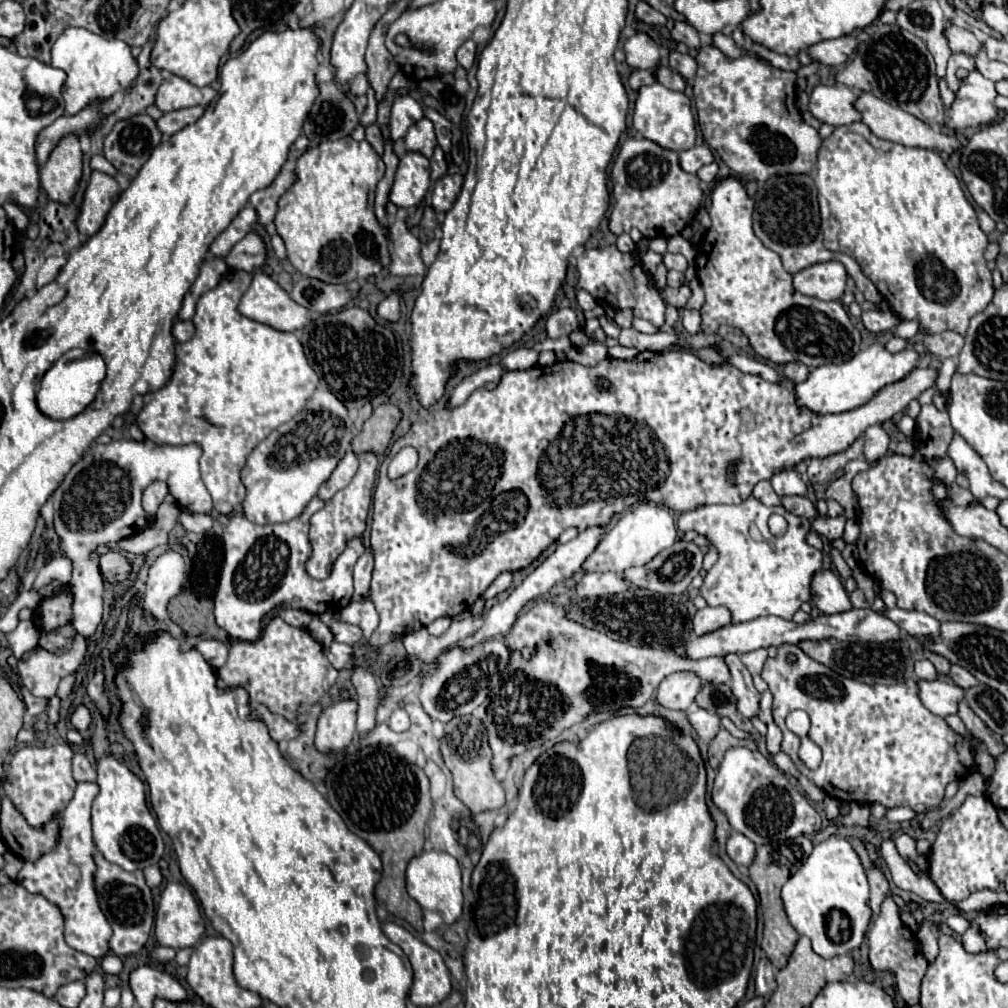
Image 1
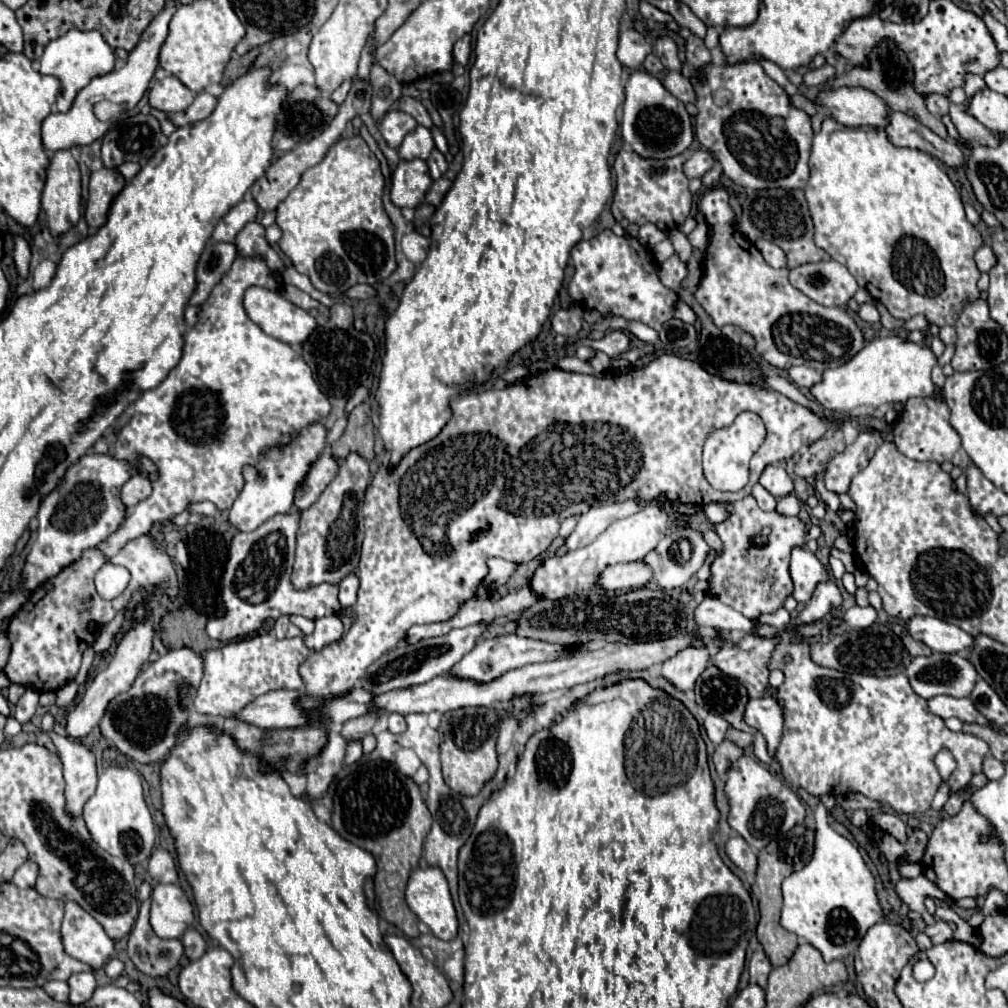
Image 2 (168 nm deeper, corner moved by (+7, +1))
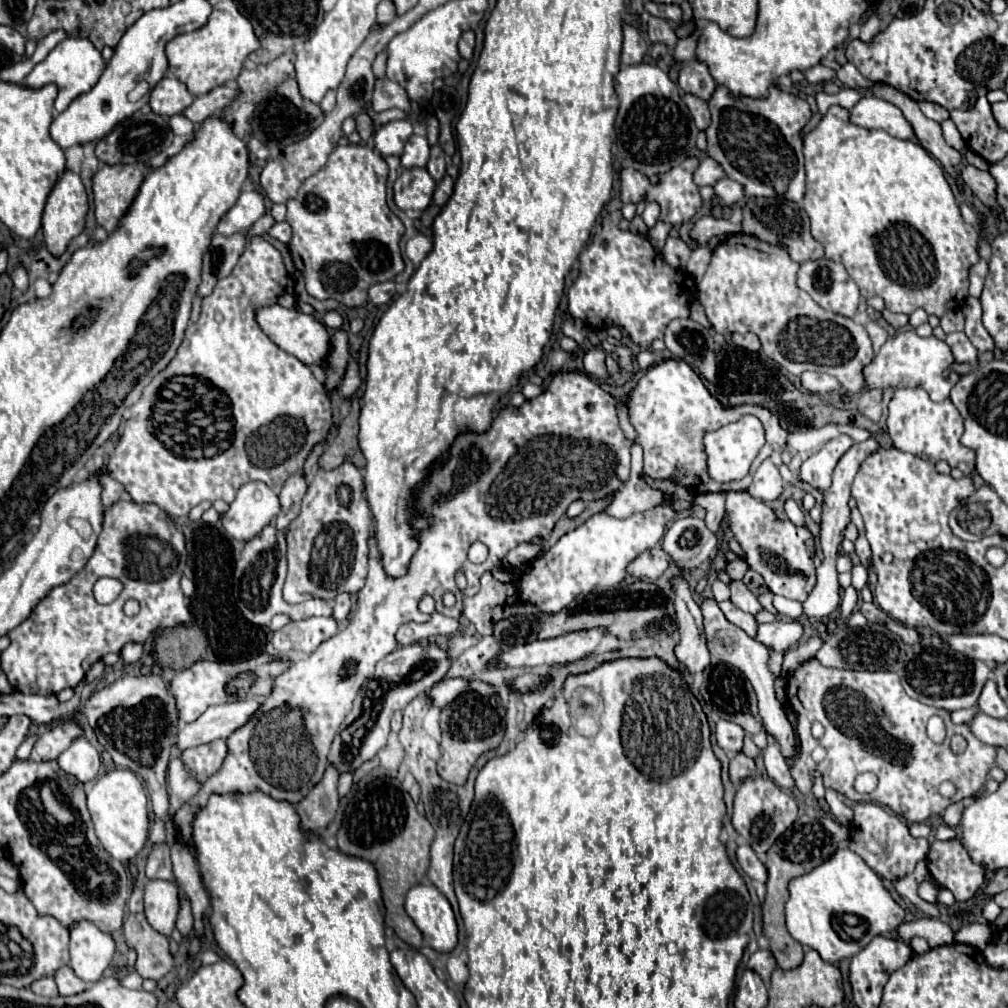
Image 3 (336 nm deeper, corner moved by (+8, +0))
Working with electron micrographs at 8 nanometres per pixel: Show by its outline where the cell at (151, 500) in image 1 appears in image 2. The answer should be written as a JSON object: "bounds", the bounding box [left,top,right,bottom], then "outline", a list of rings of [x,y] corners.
{"bounds":[119,475,151,507],"outline":[[[135,475],[131,481],[127,481],[119,493],[125,507],[135,507],[139,501],[143,501],[151,493],[151,481],[145,475]]]}

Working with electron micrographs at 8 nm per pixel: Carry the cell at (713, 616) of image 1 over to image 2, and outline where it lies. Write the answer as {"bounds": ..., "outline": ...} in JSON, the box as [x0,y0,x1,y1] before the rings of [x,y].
{"bounds":[695,597,751,633],"outline":[[[705,597],[699,607],[695,609],[695,619],[699,627],[707,629],[727,629],[727,631],[741,631],[751,633],[751,621],[749,617],[743,617],[739,611],[731,609],[729,605],[723,605],[717,597]]]}

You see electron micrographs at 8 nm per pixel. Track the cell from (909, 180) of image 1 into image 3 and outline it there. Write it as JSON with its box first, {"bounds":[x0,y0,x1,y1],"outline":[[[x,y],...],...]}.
{"bounds":[804,106,980,318],"outline":[[[832,106],[820,120],[820,124],[816,126],[814,132],[804,136],[804,156],[806,156],[806,194],[804,194],[804,210],[810,216],[810,224],[812,224],[812,236],[824,246],[826,250],[826,258],[844,264],[848,276],[858,284],[860,294],[864,298],[872,298],[872,296],[880,296],[886,302],[886,308],[890,312],[902,312],[902,314],[912,314],[916,308],[924,308],[928,314],[934,314],[938,318],[942,318],[946,312],[950,310],[958,310],[964,306],[966,298],[968,298],[968,288],[970,288],[970,280],[968,280],[968,270],[972,264],[976,264],[980,260],[978,254],[978,244],[980,244],[980,234],[976,226],[970,226],[962,220],[960,208],[954,200],[954,194],[950,190],[950,184],[944,176],[944,168],[914,140],[900,140],[890,136],[884,130],[866,130],[866,128],[858,128],[848,120],[848,110],[840,108],[840,106]]]}

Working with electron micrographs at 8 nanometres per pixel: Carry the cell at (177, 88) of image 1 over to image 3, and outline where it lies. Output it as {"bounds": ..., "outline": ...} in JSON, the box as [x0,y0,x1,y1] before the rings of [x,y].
{"bounds":[150,76,194,118],"outline":[[[164,76],[150,94],[150,108],[164,118],[184,112],[194,102],[188,88],[174,76]]]}

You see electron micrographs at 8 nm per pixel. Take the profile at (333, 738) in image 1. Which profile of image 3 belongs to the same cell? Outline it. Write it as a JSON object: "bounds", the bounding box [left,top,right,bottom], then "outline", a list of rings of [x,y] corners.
{"bounds":[296,764,338,832],"outline":[[[328,764],[322,780],[306,794],[302,802],[296,804],[296,810],[302,818],[302,826],[306,830],[318,832],[320,828],[326,828],[338,808],[338,770],[334,764]]]}

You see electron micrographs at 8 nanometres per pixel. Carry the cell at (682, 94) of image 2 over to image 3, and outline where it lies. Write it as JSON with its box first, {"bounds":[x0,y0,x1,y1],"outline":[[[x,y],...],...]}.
{"bounds":[682,94,710,130],"outline":[[[684,94],[682,100],[684,100],[684,104],[688,106],[688,110],[692,112],[692,118],[694,118],[696,126],[698,126],[700,130],[704,130],[704,128],[710,124],[710,112],[708,112],[706,102],[704,102],[702,98],[694,96],[694,94]]]}

